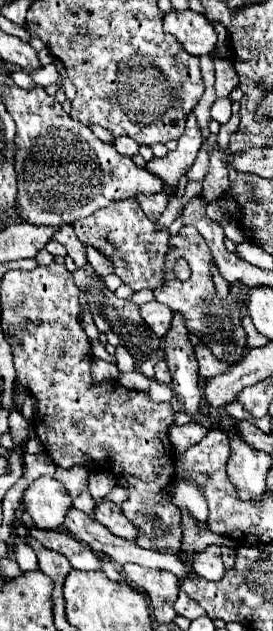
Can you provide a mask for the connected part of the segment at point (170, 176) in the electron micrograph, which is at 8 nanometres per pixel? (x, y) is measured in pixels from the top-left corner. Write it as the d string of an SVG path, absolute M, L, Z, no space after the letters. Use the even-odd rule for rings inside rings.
M191 114L187 118L185 132L179 138L177 150L169 152L165 158L153 158L153 160L147 162L147 170L153 176L157 176L159 180L163 180L167 198L173 198L173 190L177 188L181 176L185 176L189 172L189 168L195 164L195 158L197 158L201 142L203 142L201 130L197 126L195 116Z

